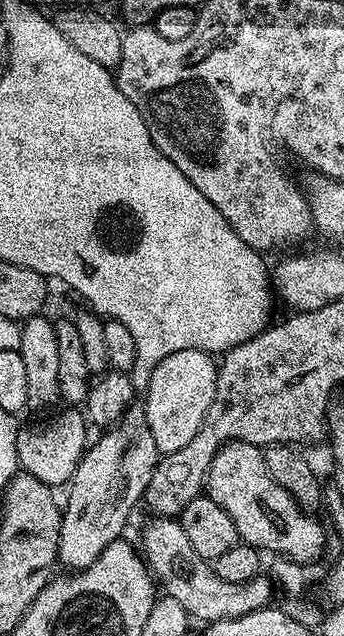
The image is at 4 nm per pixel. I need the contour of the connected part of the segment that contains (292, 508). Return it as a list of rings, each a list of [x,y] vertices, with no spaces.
[[[231,440],[229,444],[223,444],[210,463],[204,492],[212,498],[212,502],[217,502],[227,512],[232,522],[236,522],[239,541],[251,544],[263,553],[279,552],[280,555],[287,556],[287,561],[306,566],[311,563],[309,560],[314,560],[321,554],[322,547],[326,544],[326,532],[322,529],[321,522],[314,514],[307,514],[292,498],[292,494],[288,494],[288,490],[284,490],[284,486],[280,486],[280,482],[270,476],[263,449],[257,444],[243,440]]]

